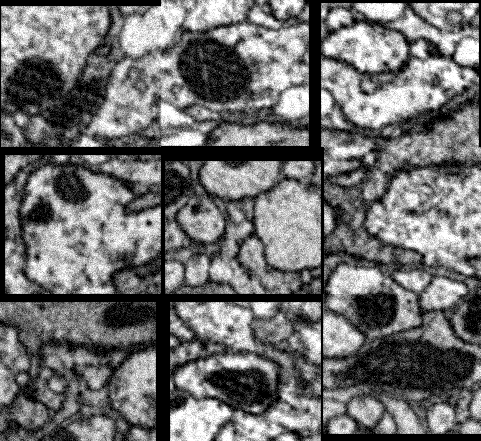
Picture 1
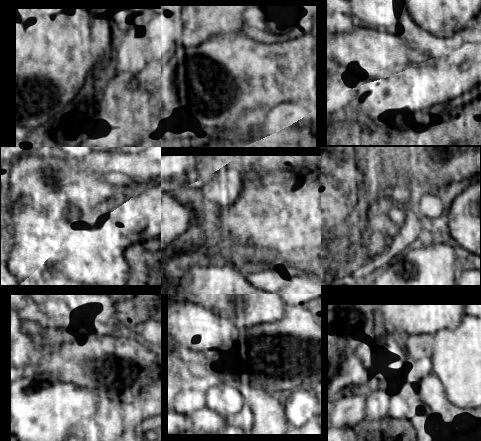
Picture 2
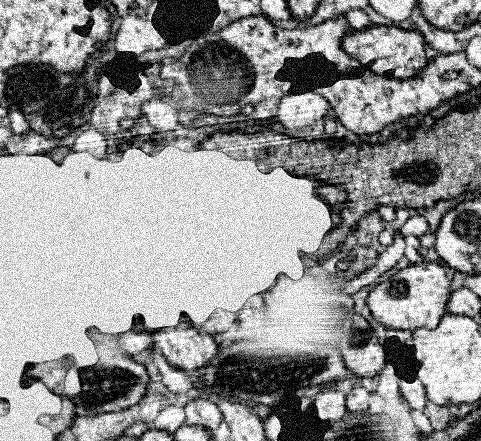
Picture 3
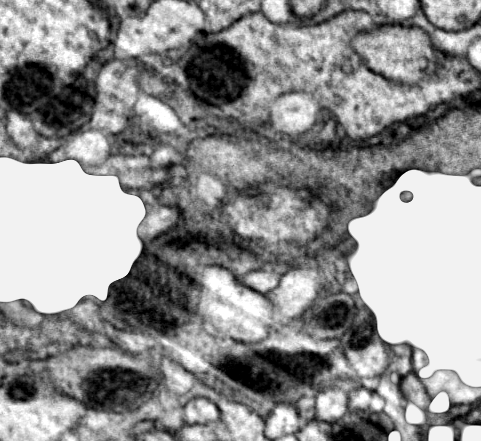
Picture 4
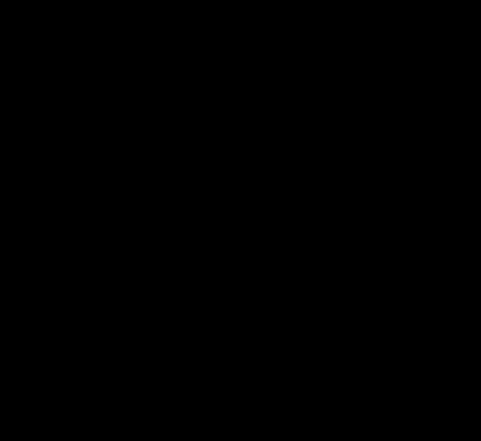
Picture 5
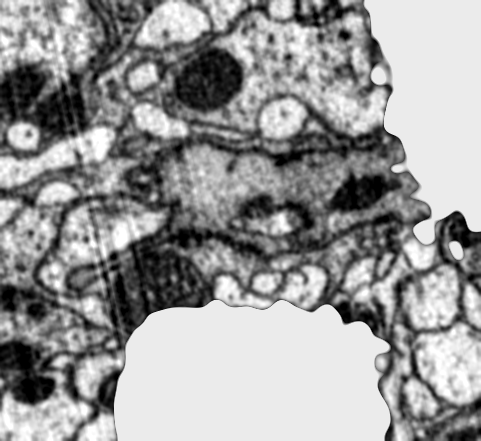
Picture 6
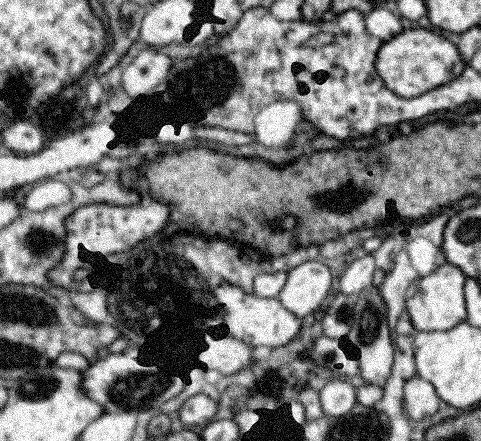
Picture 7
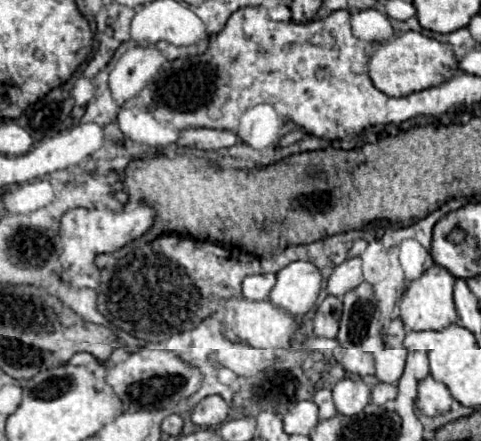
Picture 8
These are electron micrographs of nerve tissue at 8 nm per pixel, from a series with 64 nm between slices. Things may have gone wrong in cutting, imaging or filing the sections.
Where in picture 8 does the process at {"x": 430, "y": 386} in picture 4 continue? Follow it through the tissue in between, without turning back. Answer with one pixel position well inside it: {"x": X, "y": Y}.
{"x": 473, "y": 365}

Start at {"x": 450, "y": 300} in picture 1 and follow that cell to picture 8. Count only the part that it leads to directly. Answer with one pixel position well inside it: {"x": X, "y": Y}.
{"x": 296, "y": 288}

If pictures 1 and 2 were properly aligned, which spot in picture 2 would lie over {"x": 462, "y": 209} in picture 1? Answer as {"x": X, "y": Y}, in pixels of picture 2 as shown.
{"x": 313, "y": 209}

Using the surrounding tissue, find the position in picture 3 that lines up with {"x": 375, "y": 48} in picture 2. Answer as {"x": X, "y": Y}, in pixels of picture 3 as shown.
{"x": 383, "y": 42}

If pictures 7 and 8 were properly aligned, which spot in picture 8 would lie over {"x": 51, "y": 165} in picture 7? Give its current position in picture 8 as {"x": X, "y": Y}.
{"x": 39, "y": 165}

